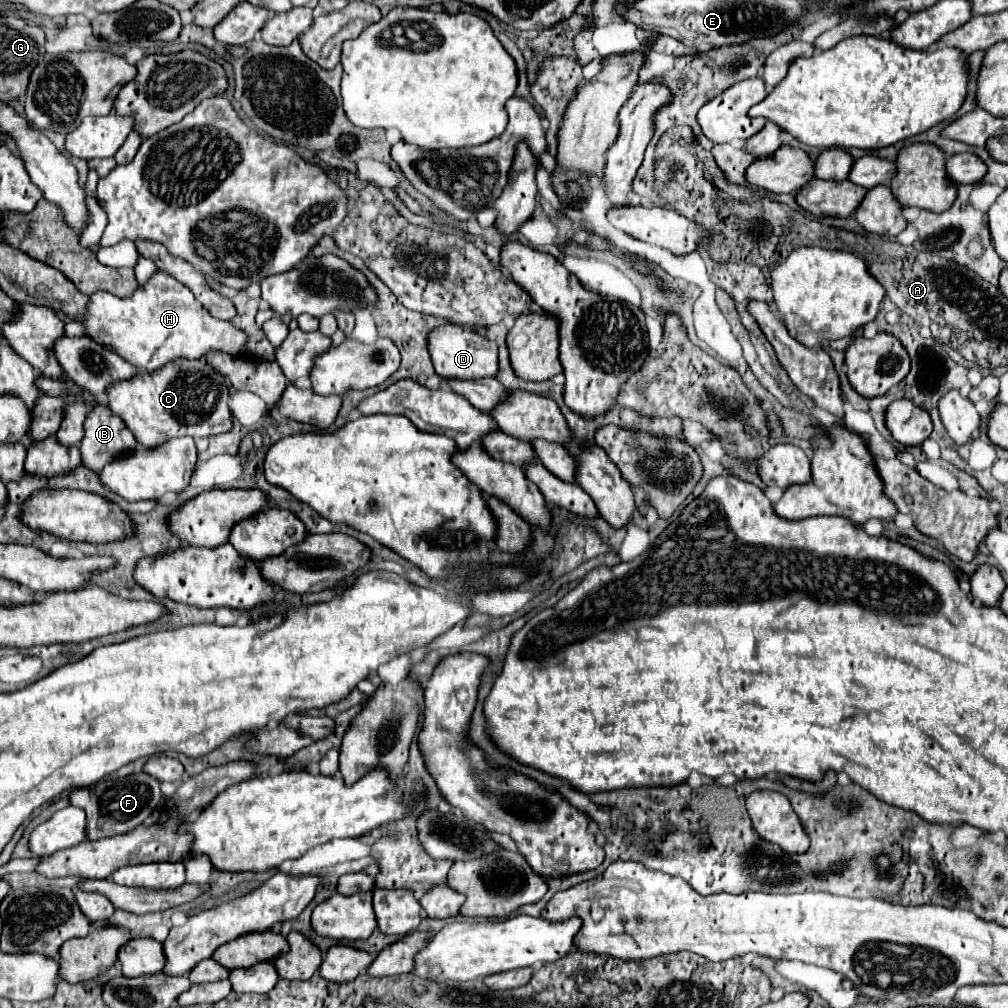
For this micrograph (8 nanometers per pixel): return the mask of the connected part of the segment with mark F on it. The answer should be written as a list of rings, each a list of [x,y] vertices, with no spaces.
[[[136,772],[124,778],[108,778],[94,786],[78,788],[70,794],[70,802],[82,808],[88,816],[88,840],[118,836],[134,830],[152,816],[152,812],[160,806],[162,798],[164,796],[160,790],[160,782],[156,778],[150,778],[150,774],[146,772]]]

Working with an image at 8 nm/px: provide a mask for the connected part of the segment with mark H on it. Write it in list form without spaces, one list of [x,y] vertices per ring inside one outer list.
[[[156,272],[144,286],[138,286],[136,292],[130,298],[118,298],[110,292],[96,292],[90,296],[88,314],[84,318],[86,332],[92,340],[98,344],[112,348],[118,356],[122,356],[126,362],[136,366],[138,370],[154,372],[166,366],[172,360],[186,358],[186,360],[204,360],[208,352],[226,352],[234,358],[246,356],[246,334],[232,326],[232,322],[214,318],[192,294],[190,288],[186,288],[182,282],[172,278],[166,272]]]

